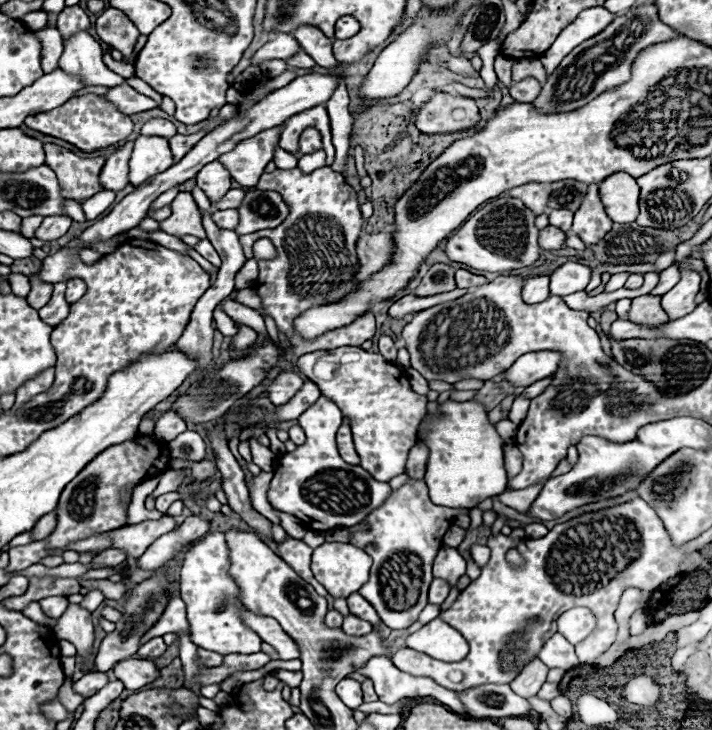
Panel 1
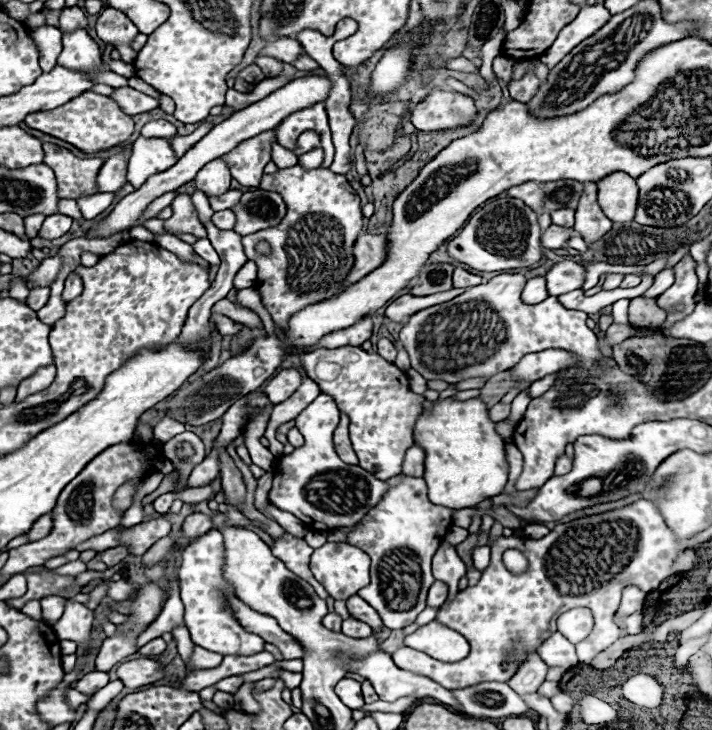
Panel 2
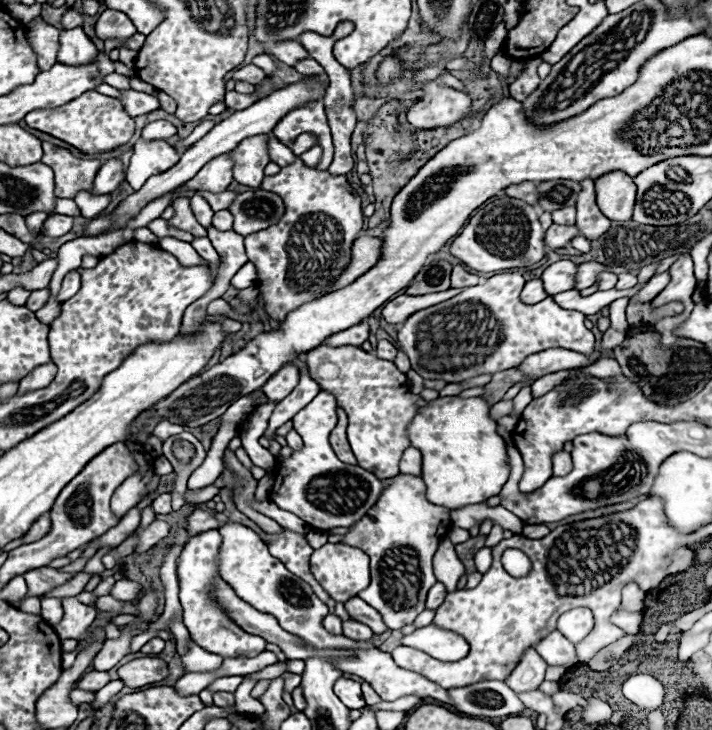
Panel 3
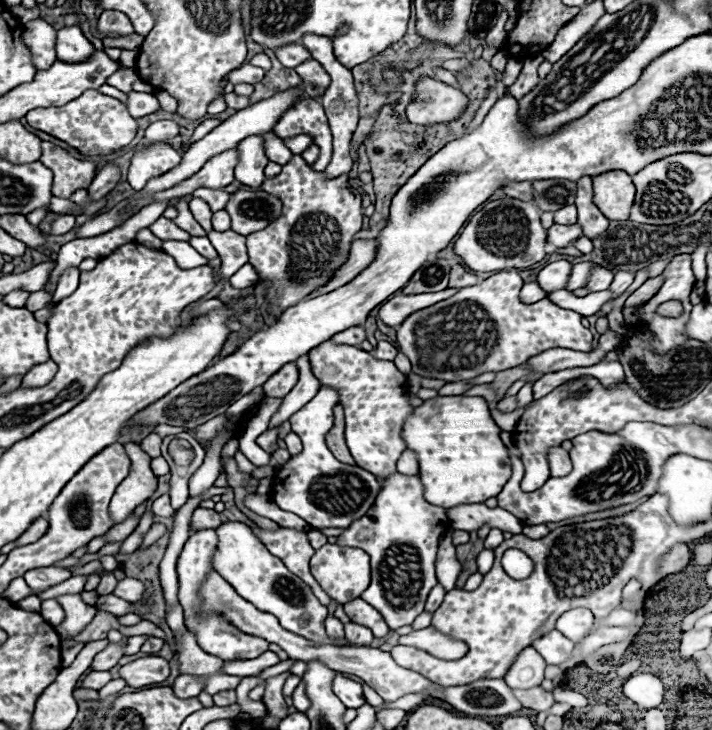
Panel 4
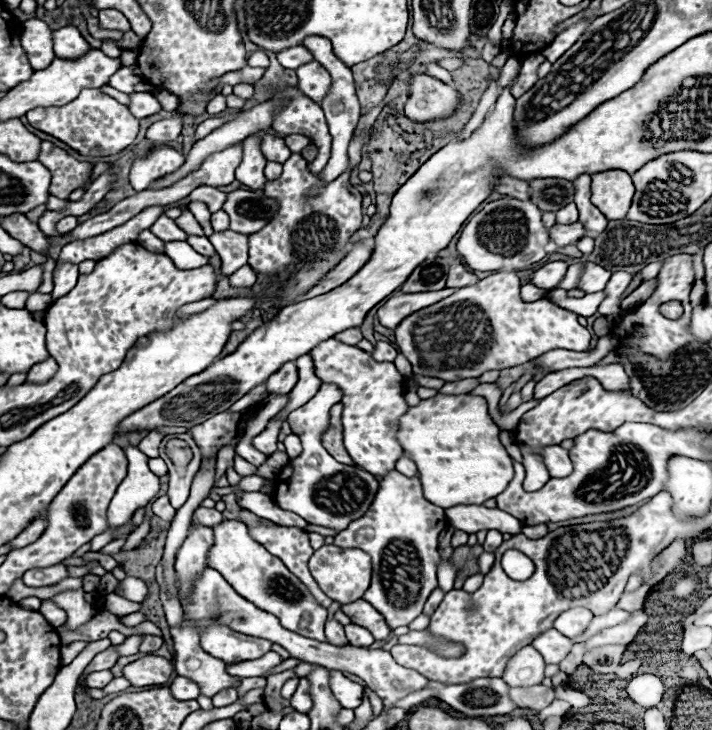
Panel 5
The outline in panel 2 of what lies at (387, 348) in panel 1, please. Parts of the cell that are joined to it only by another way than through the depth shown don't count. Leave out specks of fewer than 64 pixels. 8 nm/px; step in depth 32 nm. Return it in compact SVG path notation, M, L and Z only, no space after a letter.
M380 338L380 340L378 340L378 354L380 354L384 360L394 362L394 358L396 358L396 346L394 346L388 338Z

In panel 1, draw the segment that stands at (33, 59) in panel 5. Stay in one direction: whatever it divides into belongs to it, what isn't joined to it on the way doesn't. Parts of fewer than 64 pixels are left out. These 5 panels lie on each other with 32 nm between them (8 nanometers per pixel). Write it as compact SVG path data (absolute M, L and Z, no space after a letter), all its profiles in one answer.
M40 28L34 34L38 34L38 40L42 42L42 50L40 50L40 54L42 54L42 60L40 60L42 70L44 72L56 70L58 68L58 58L60 58L60 54L64 50L60 32L56 28Z

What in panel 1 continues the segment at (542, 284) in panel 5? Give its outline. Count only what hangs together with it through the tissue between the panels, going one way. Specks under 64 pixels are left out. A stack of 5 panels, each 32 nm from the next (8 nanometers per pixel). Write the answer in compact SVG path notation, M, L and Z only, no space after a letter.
M564 262L552 274L548 274L548 278L550 278L550 294L566 296L586 288L590 280L590 268L580 262Z

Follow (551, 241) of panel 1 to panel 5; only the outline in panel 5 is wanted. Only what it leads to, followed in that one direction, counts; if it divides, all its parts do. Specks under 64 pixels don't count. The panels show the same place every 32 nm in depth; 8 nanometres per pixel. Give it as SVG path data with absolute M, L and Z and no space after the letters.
M574 222L570 226L562 226L562 224L554 224L550 228L550 238L556 246L568 246L578 242L580 238L586 236L586 228L582 228L582 222Z

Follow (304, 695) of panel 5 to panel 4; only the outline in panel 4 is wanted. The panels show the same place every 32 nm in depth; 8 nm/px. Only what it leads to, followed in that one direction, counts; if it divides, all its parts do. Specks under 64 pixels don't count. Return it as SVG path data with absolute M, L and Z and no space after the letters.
M303 680L300 682L300 686L297 686L296 690L294 690L291 698L293 706L298 712L304 712L304 710L310 708L310 700L306 696L306 687Z

